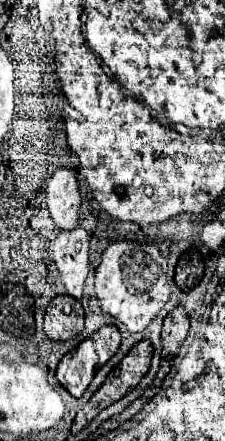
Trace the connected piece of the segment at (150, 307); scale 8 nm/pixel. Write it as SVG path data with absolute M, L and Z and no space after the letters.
M129 240L113 242L101 254L97 266L97 300L103 312L117 318L129 332L141 332L169 302L171 288L167 284L165 260L157 246L137 244Z

